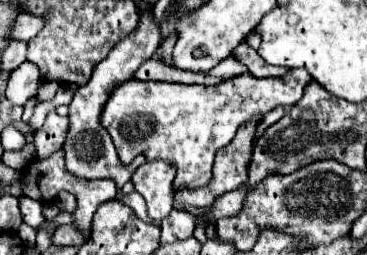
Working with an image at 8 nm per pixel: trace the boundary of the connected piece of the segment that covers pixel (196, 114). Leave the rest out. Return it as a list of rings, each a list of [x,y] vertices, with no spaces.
[[[294,68],[280,78],[254,78],[240,74],[212,86],[154,80],[126,80],[110,96],[102,126],[110,132],[122,162],[144,154],[148,162],[164,160],[176,168],[176,190],[198,190],[212,182],[212,164],[220,148],[228,146],[238,128],[250,118],[264,116],[278,106],[294,106],[310,82],[306,70]]]

